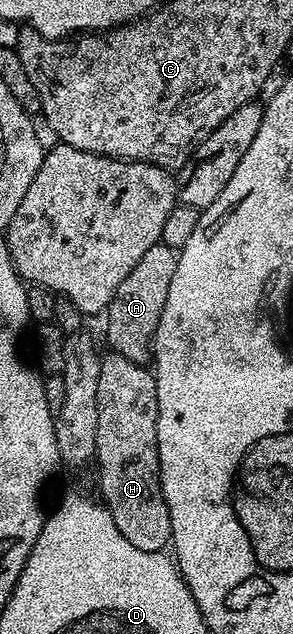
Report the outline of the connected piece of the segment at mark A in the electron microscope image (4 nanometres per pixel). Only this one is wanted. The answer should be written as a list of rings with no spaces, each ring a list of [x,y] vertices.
[[[159,242],[150,245],[138,265],[130,269],[126,281],[118,285],[111,305],[108,306],[108,343],[115,354],[127,357],[129,361],[145,365],[153,362],[152,342],[156,340],[158,321],[162,321],[162,309],[166,305],[166,293],[170,293],[170,281],[174,281],[177,248]]]

